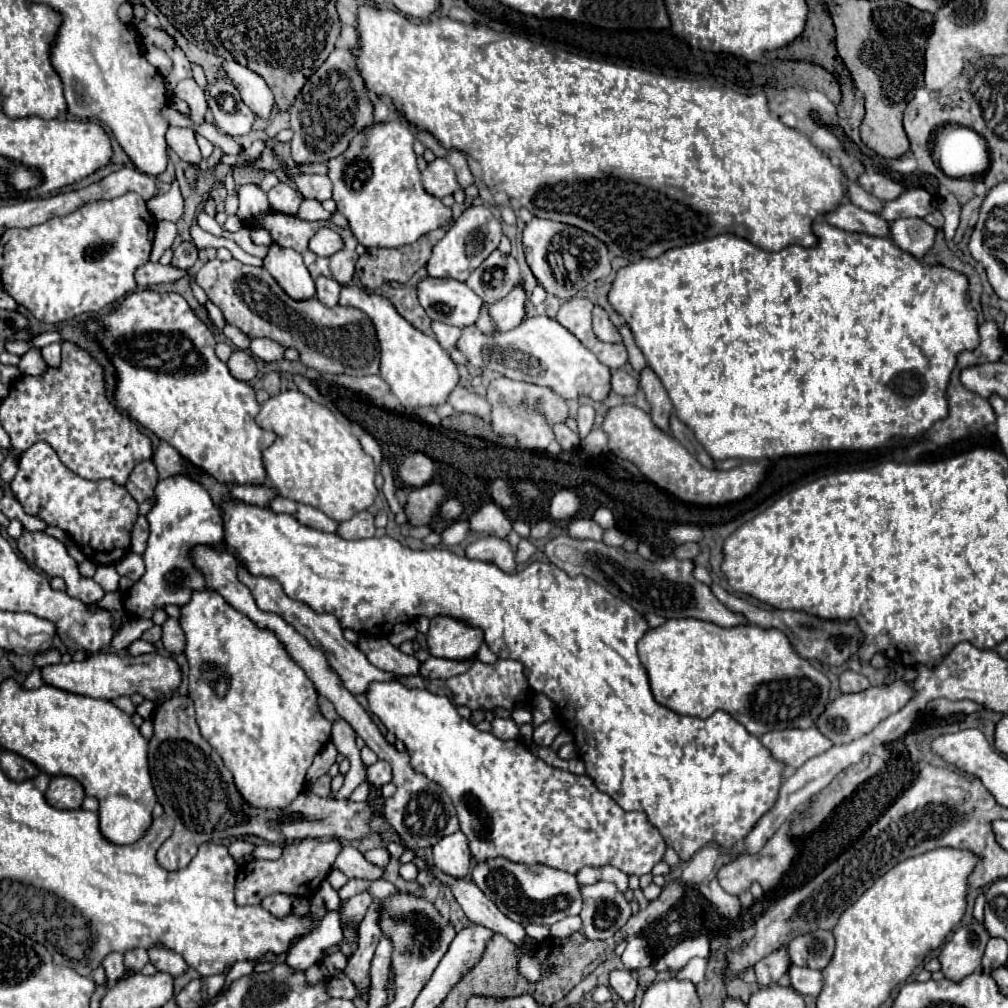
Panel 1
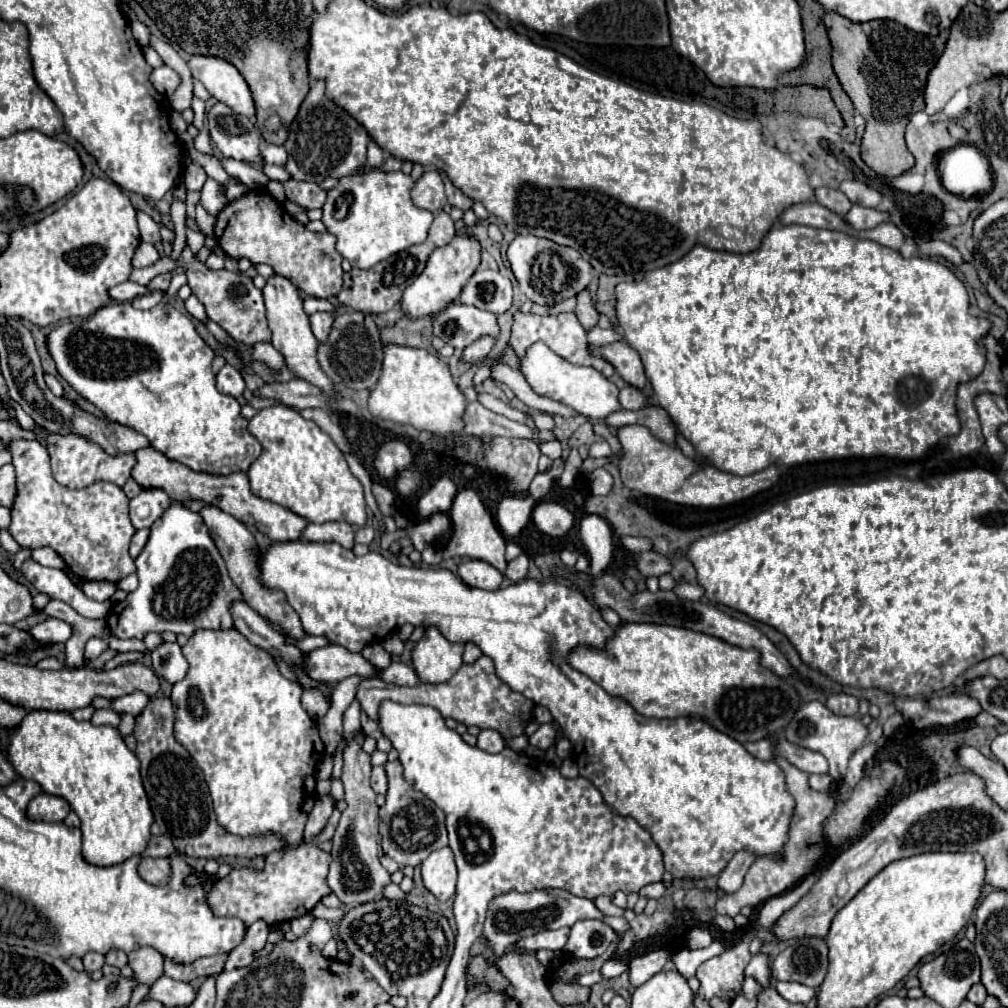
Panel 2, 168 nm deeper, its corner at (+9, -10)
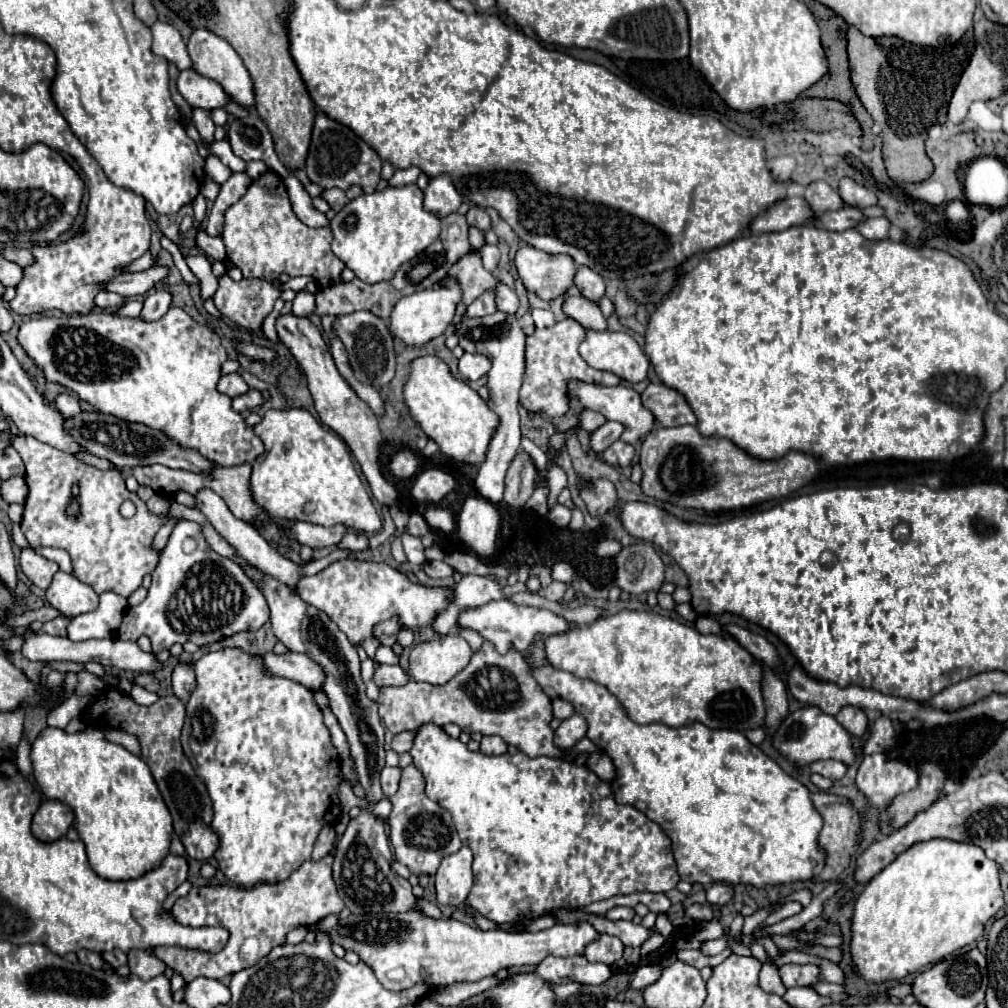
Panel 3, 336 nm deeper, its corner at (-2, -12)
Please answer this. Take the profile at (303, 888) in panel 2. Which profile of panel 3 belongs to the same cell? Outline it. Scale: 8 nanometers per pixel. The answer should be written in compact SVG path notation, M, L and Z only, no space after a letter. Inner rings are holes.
M333 855L321 861L305 861L287 881L275 885L257 885L253 889L239 887L195 887L185 897L177 899L171 915L181 925L191 927L225 927L229 931L229 941L219 953L205 953L181 947L153 947L151 953L165 965L173 967L189 983L195 977L221 979L233 975L241 969L255 965L259 959L271 953L271 949L285 945L285 935L295 927L311 927L323 917L345 909L345 903L337 895L335 881L331 877Z

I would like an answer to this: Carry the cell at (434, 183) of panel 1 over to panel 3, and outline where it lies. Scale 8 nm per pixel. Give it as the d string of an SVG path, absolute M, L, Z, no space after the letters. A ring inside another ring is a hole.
M449 175L431 177L425 189L425 209L437 217L455 213L461 205L461 195L455 191Z

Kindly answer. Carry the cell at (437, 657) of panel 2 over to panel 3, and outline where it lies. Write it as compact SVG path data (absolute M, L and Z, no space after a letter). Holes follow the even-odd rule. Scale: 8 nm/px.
M449 633L433 641L417 643L409 655L407 671L413 681L445 685L467 667L471 655L473 649L469 643L463 637Z

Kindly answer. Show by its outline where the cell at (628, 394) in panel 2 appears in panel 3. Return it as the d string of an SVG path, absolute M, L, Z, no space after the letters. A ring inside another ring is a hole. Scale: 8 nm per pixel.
M651 383L643 391L641 399L643 399L643 405L649 411L653 411L657 423L661 423L663 427L697 425L695 413L691 411L685 397L663 383Z

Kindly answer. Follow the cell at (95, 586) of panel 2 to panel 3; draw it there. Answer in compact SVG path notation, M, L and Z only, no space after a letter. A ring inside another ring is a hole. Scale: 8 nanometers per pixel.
M105 591L99 595L99 607L85 617L77 617L69 621L67 633L73 641L87 641L87 639L105 639L113 637L121 625L123 613L127 611L127 599Z

